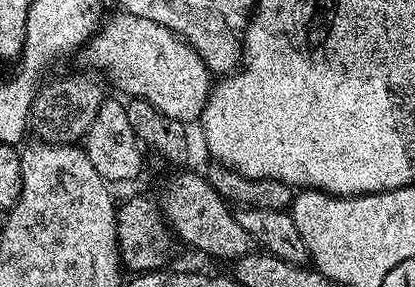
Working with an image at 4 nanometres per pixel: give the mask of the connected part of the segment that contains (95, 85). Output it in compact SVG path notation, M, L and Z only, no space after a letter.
M81 70L78 76L65 76L48 84L49 81L34 96L29 108L32 135L46 144L77 144L91 126L95 114L99 114L99 106L107 99L106 85L100 75L89 70Z

